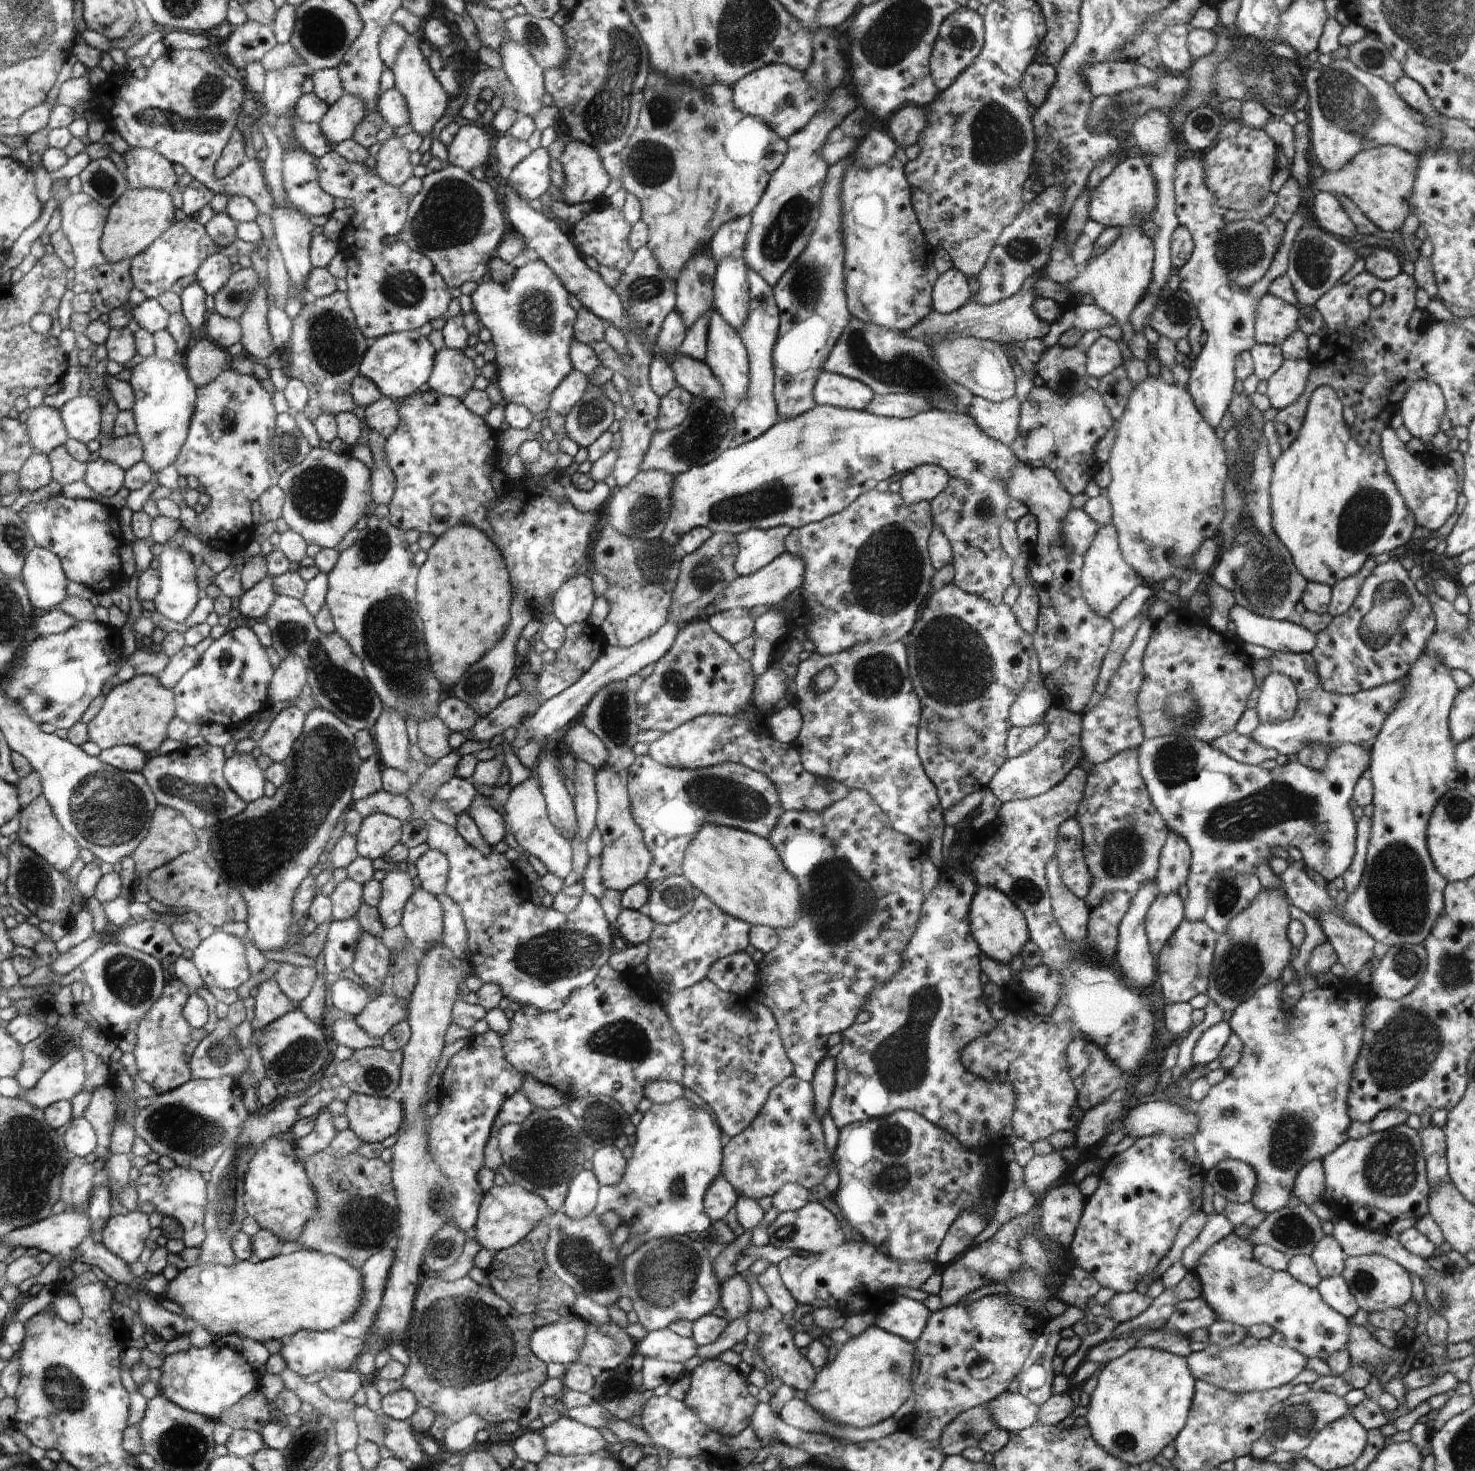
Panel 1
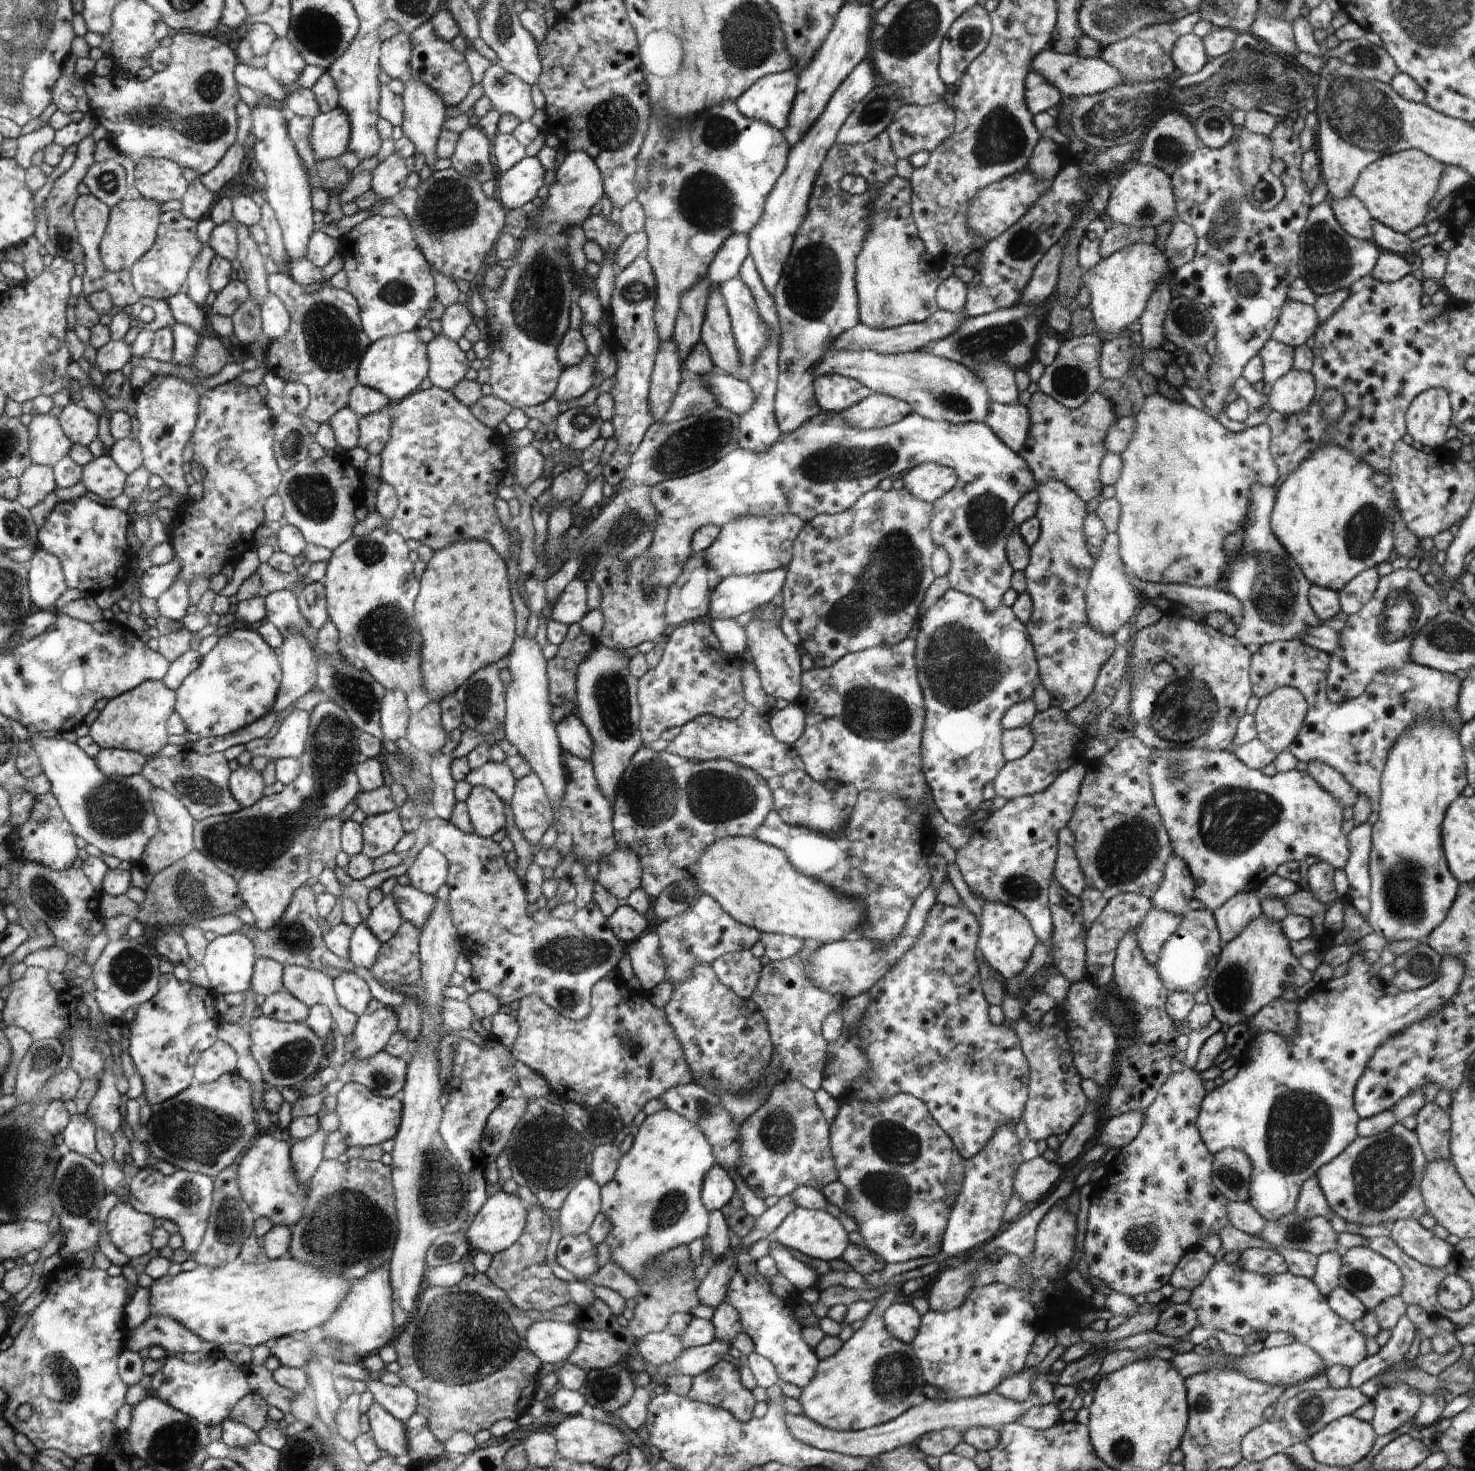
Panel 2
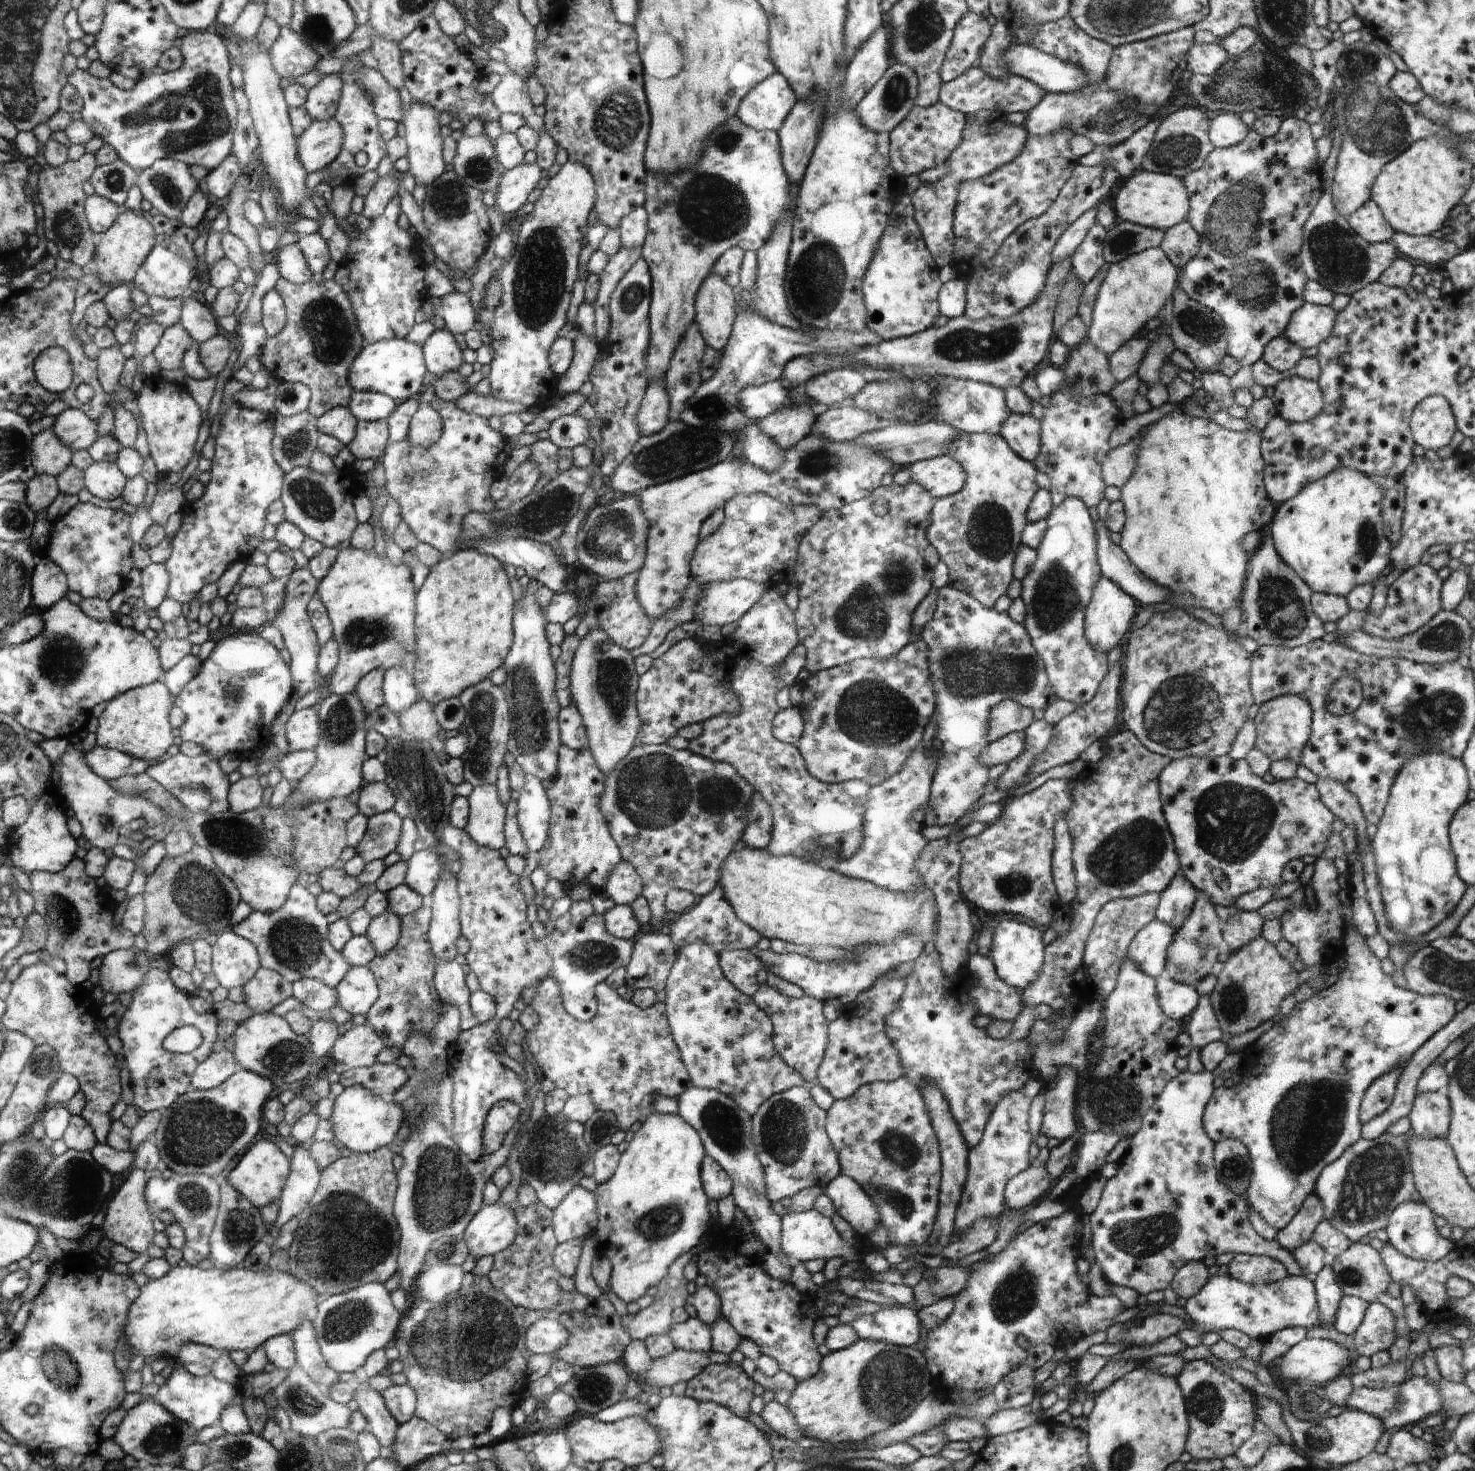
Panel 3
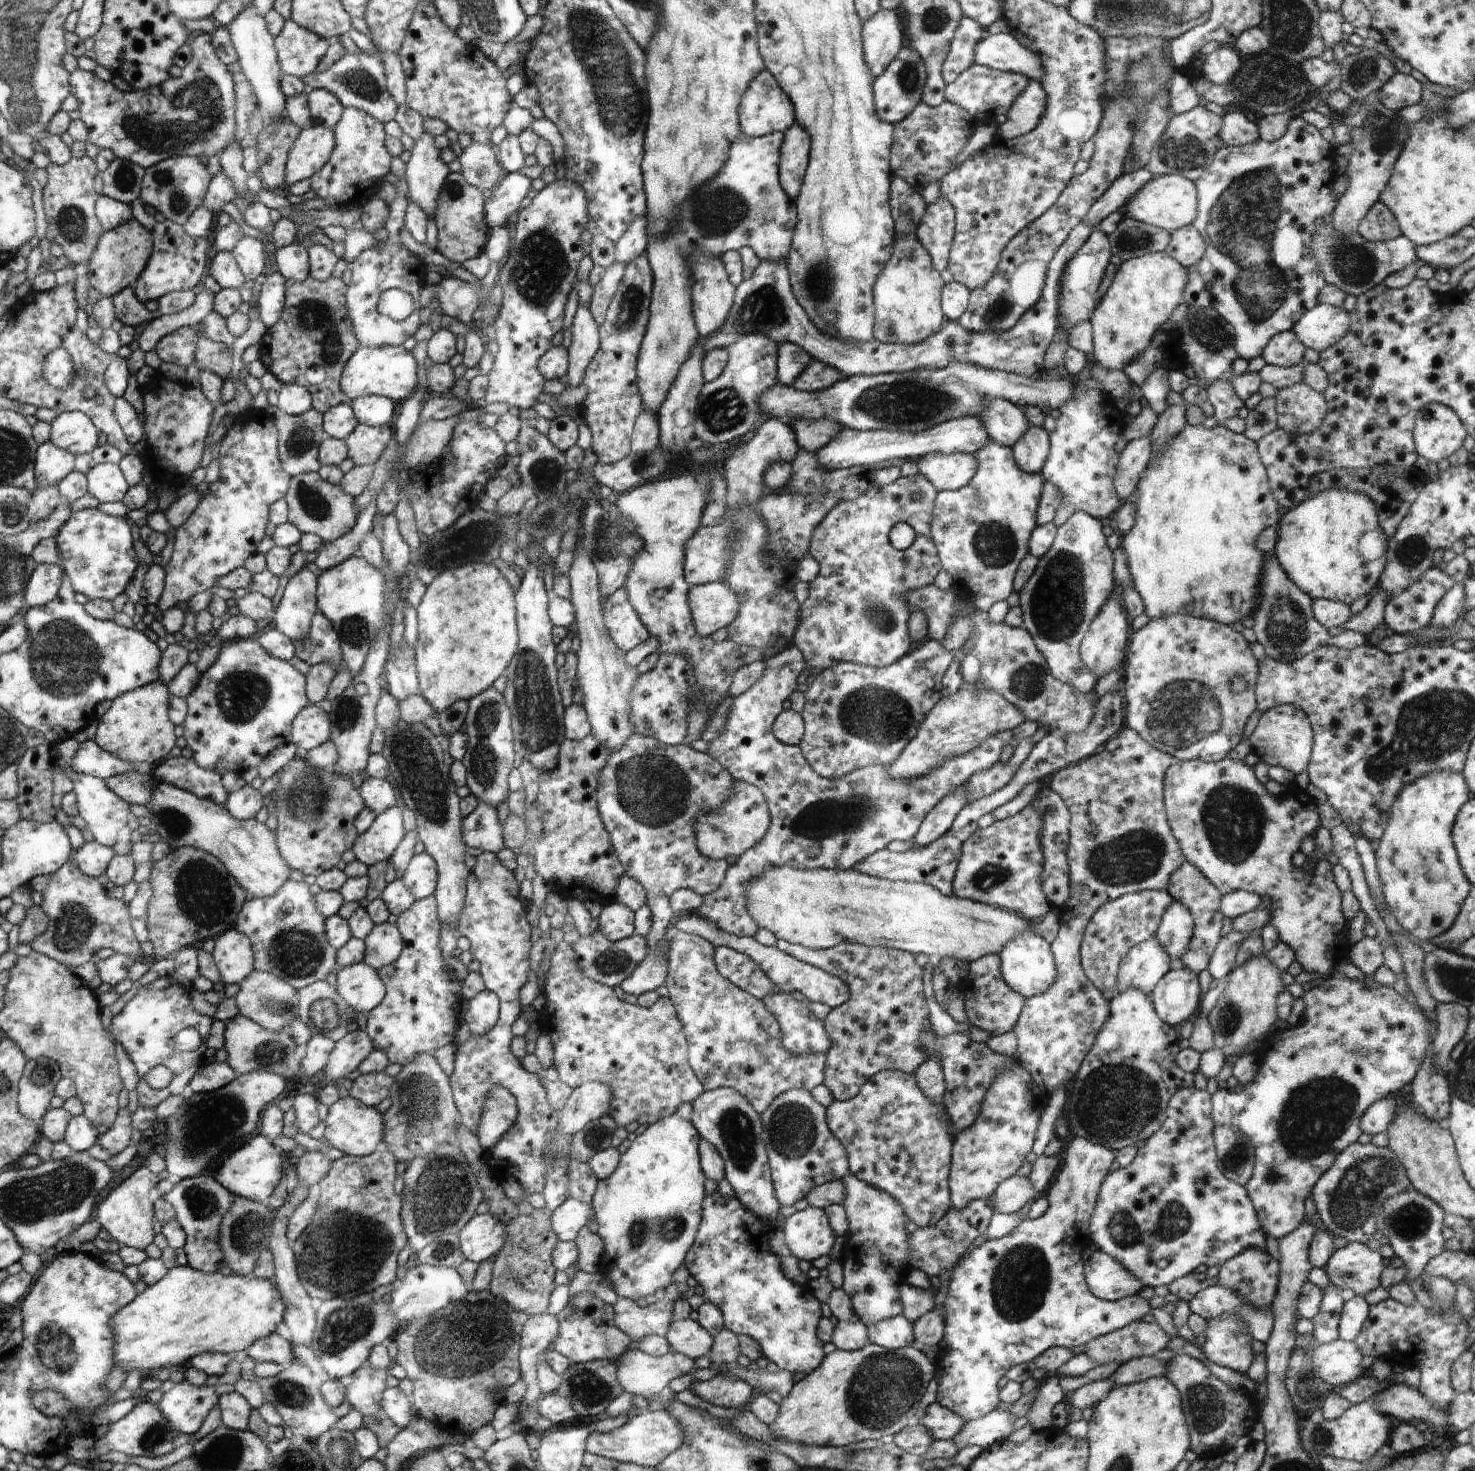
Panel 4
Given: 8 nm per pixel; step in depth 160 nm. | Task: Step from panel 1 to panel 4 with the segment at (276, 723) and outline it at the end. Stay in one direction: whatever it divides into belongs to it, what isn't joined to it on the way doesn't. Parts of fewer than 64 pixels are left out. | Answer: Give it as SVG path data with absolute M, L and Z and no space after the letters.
M309 704L292 726L292 742L301 754L326 743L332 736L332 722L320 706Z

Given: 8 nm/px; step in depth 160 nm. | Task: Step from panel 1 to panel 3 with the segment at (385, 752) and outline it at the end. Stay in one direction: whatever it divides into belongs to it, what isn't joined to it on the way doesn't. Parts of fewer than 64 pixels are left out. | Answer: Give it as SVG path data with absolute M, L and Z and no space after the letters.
M404 666L389 668L383 683L383 696L386 705L398 718L399 714L417 701L419 694L414 677Z

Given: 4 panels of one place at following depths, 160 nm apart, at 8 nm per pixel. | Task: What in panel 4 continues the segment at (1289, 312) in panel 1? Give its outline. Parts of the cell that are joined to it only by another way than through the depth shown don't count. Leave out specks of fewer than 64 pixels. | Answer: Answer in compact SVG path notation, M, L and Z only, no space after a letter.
M1319 302L1295 322L1292 331L1305 348L1320 352L1338 342L1348 332L1350 323L1348 311Z

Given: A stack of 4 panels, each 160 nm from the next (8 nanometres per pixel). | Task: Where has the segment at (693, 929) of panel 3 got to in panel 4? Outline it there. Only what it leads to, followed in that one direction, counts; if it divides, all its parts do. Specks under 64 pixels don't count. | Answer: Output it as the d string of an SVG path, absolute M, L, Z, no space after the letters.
M792 644L775 657L764 661L767 670L762 679L752 685L740 696L733 697L725 729L718 738L709 742L707 753L714 757L734 778L751 785L756 785L768 800L771 813L771 826L766 836L756 843L750 851L739 856L727 871L723 884L716 891L706 895L698 913L711 920L716 927L724 929L734 936L753 937L759 925L748 910L749 882L760 877L772 866L788 865L795 869L836 869L854 868L867 856L886 849L892 840L910 840L919 832L920 826L928 814L951 792L953 788L964 785L975 772L990 768L1000 758L1002 749L1014 740L1012 731L998 731L991 734L978 747L963 755L946 759L938 768L924 776L905 779L889 773L890 766L885 764L868 765L856 769L842 778L829 779L820 776L809 764L803 749L799 745L787 745L780 741L773 732L776 717L784 710L784 701L797 689L798 676L804 671L807 662L800 649Z

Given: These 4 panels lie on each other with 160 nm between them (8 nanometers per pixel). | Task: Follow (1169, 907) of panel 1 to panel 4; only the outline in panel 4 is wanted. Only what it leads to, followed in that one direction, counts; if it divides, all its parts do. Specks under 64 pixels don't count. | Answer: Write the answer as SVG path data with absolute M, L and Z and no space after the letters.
M1156 938L1144 941L1133 946L1126 952L1124 958L1120 961L1118 969L1117 984L1115 992L1120 994L1124 990L1138 989L1150 995L1154 990L1155 984L1164 976L1171 968L1169 956L1167 952L1160 946Z

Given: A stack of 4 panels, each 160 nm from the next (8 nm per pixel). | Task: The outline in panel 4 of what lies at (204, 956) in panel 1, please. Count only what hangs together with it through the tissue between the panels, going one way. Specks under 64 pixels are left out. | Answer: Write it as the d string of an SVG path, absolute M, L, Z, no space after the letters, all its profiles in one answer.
M235 928L215 938L213 957L225 985L242 983L255 968L251 940Z

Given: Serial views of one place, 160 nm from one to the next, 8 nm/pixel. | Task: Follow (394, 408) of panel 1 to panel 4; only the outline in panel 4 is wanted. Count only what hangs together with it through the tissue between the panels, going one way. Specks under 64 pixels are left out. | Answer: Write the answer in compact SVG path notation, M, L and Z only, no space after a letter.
M364 423L358 426L345 438L348 458L356 466L375 465L386 445L394 440L393 425L371 427Z

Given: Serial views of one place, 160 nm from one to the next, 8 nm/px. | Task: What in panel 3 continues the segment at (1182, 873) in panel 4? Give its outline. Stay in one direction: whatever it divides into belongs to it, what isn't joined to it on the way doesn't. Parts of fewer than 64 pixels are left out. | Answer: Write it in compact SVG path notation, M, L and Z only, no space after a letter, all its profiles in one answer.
M1197 890L1197 897L1190 916L1173 934L1172 942L1167 950L1166 972L1178 982L1197 986L1206 976L1210 975L1216 966L1218 948L1223 936L1218 927L1220 919L1216 915L1215 905L1207 894Z

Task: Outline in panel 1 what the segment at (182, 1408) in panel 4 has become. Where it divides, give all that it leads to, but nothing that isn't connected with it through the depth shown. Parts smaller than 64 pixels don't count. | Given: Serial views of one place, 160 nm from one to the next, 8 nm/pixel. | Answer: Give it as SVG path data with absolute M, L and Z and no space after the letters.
M214 1344L204 1348L192 1345L189 1350L163 1357L157 1386L162 1395L183 1409L217 1419L227 1408L234 1406L256 1388L255 1370L246 1361L233 1350Z

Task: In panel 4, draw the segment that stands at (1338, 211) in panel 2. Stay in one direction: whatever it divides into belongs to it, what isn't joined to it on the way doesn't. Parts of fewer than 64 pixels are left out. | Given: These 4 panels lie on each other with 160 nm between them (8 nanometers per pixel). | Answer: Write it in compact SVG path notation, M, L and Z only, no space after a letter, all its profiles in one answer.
M1382 200L1368 211L1358 232L1370 242L1392 240L1402 236L1397 218Z

